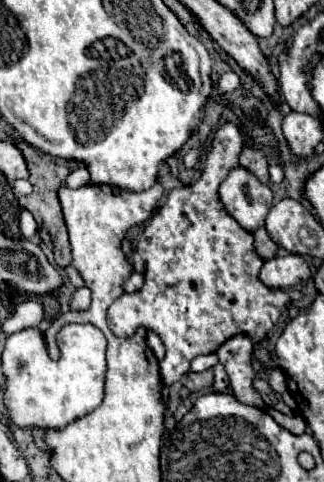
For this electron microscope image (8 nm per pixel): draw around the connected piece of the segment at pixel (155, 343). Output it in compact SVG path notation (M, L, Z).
M149 332L149 334L147 334L147 346L155 352L155 356L157 356L159 360L163 358L163 342L161 342L161 338L159 338L157 332Z

